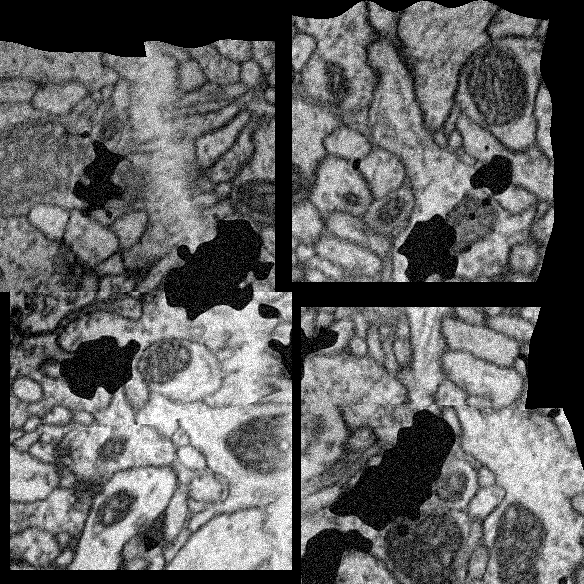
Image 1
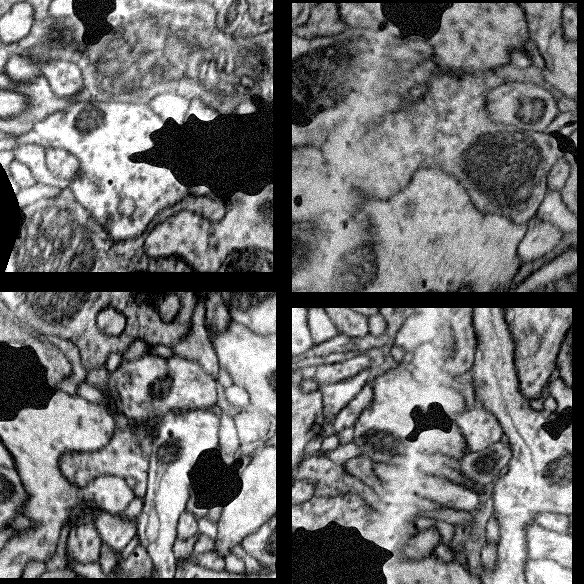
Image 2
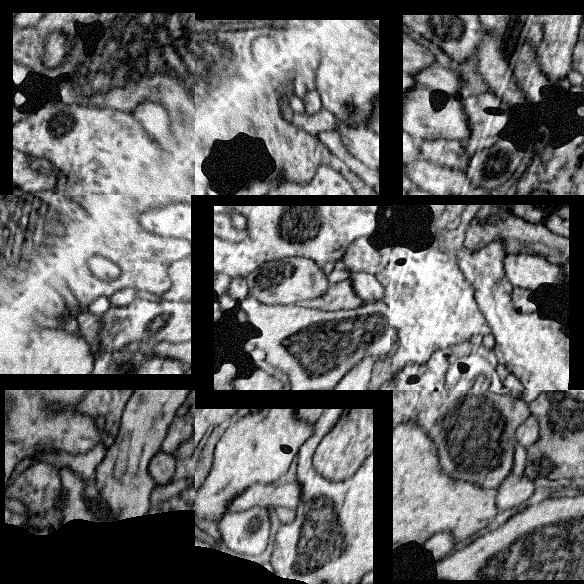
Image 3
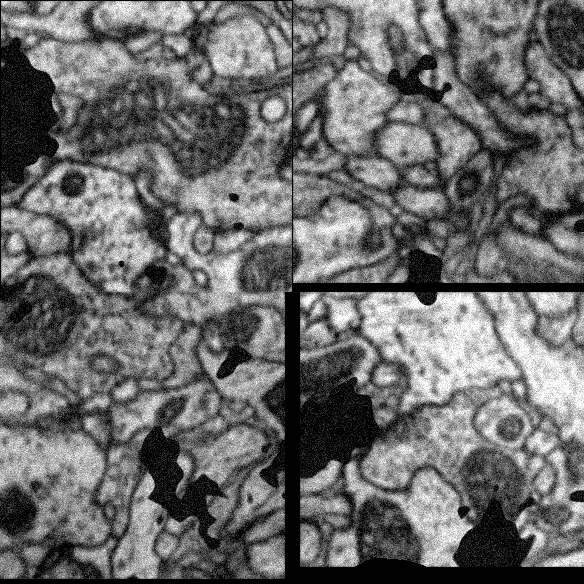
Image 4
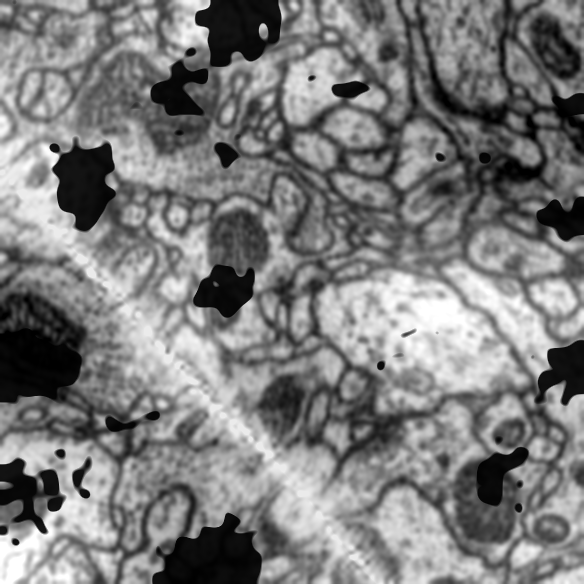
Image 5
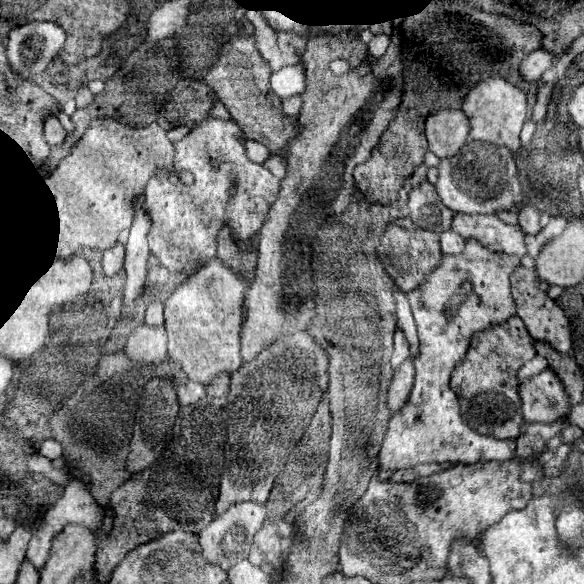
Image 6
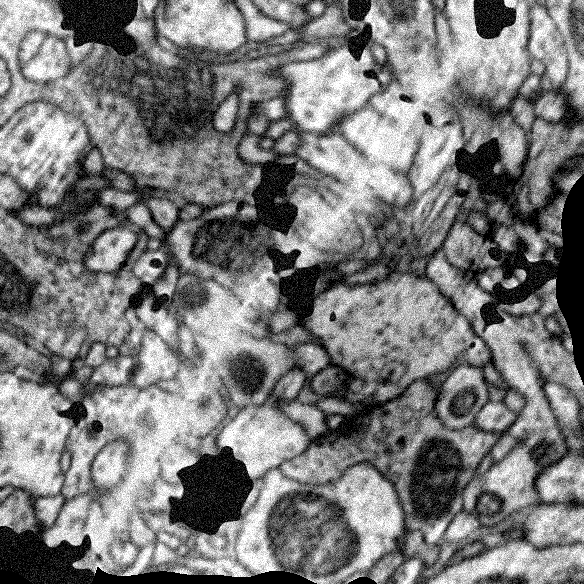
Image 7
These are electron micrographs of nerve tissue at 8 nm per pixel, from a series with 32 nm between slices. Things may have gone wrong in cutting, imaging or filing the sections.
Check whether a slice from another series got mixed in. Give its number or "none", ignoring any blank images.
6

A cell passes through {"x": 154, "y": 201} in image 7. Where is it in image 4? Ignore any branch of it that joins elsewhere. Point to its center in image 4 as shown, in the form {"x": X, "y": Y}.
{"x": 204, "y": 241}

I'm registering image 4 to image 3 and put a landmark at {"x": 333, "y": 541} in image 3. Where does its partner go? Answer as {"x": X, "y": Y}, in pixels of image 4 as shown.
{"x": 400, "y": 546}

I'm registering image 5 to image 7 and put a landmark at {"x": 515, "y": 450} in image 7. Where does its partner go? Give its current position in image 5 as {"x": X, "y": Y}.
{"x": 565, "y": 479}

